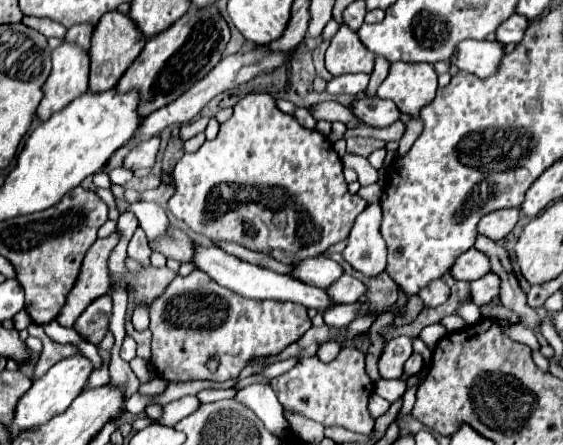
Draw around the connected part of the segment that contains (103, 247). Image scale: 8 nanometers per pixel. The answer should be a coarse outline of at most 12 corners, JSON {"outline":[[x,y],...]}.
{"outline":[[116,232],[86,252],[78,278],[56,316],[72,328],[90,300],[106,294],[106,256]]}

